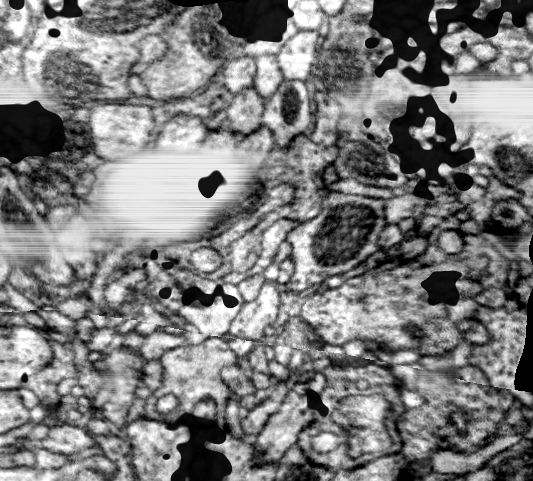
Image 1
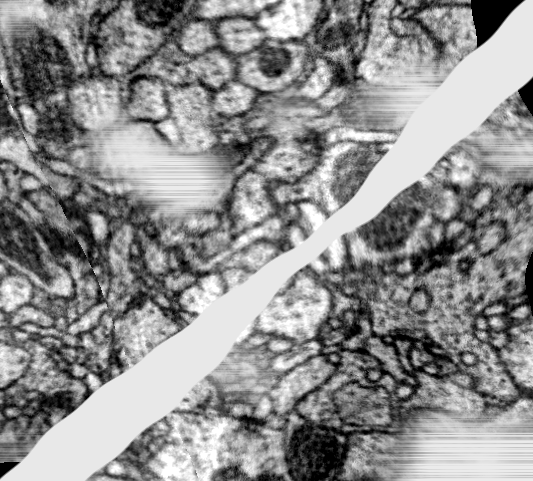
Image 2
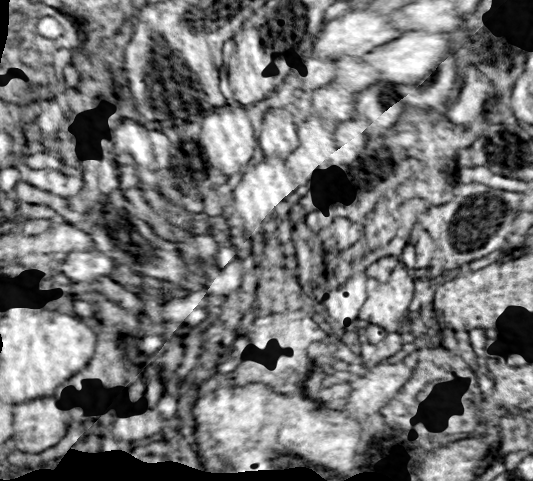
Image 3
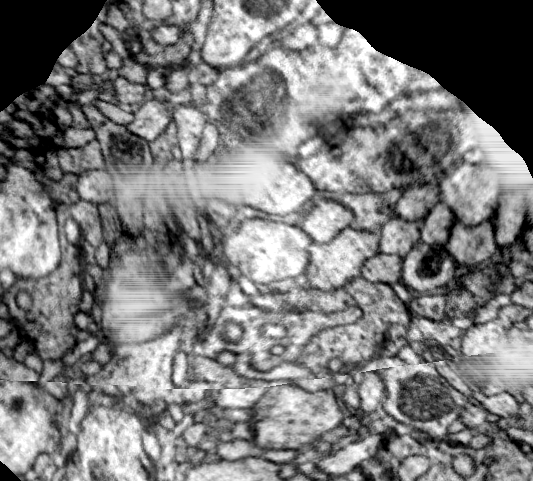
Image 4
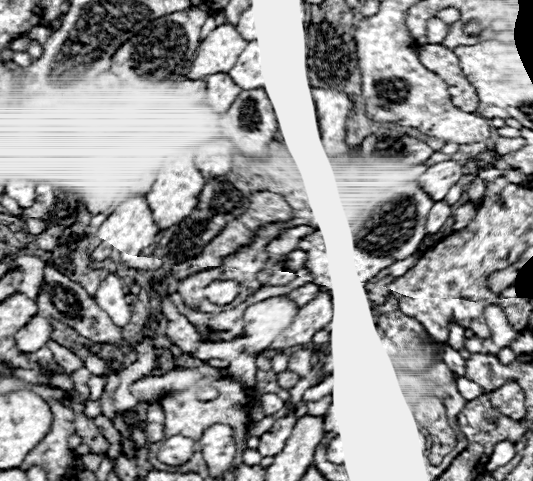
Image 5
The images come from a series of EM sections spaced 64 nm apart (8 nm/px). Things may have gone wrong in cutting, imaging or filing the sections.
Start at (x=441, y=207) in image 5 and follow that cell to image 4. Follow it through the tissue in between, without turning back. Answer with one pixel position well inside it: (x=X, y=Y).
(x=476, y=416)

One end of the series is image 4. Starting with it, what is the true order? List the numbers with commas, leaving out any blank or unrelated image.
4, 2, 3, 1, 5

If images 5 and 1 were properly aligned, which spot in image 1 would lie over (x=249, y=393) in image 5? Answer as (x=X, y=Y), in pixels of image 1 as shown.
(x=243, y=368)

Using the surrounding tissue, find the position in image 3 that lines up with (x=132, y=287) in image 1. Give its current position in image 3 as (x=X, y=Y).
(x=278, y=264)

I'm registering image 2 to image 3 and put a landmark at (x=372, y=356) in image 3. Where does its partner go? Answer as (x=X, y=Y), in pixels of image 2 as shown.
(x=283, y=365)

